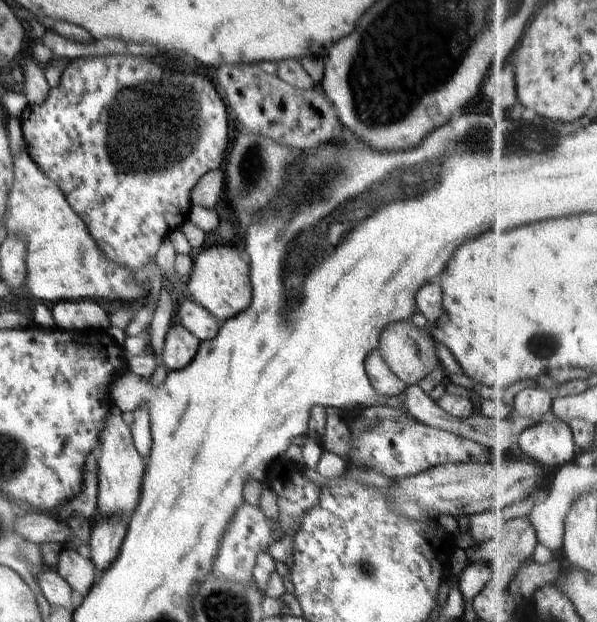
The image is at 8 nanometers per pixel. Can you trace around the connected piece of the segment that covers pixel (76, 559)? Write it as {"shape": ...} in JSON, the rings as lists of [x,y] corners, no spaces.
{"shape":[[[63,547],[60,553],[56,571],[70,585],[78,603],[88,595],[90,587],[98,579],[98,571],[90,559],[82,557],[74,549]]]}

